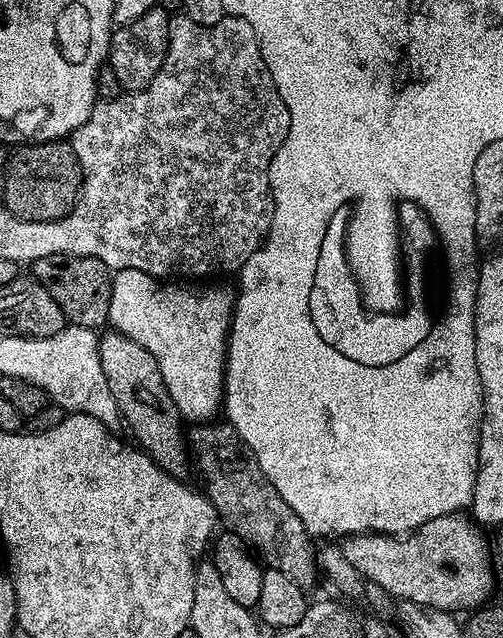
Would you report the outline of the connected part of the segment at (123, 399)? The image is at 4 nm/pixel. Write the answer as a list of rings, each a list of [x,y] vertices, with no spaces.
[[[107,329],[99,335],[99,352],[101,353],[101,369],[105,369],[105,377],[109,381],[109,389],[113,393],[113,401],[117,401],[122,422],[127,423],[129,430],[135,434],[134,442],[142,450],[150,455],[158,467],[164,467],[170,475],[176,477],[186,476],[187,463],[189,467],[189,447],[185,442],[185,420],[180,415],[177,405],[167,388],[167,376],[161,373],[157,365],[155,355],[149,353],[137,341],[125,337],[122,333],[114,329]]]

